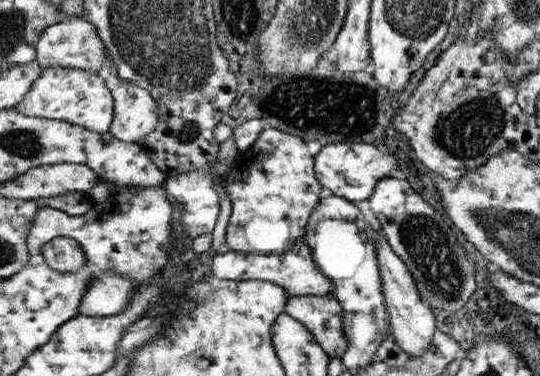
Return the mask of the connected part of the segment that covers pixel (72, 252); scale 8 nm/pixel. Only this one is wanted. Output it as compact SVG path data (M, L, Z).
M55 238L44 247L48 262L62 272L78 272L88 264L85 248L73 238Z

